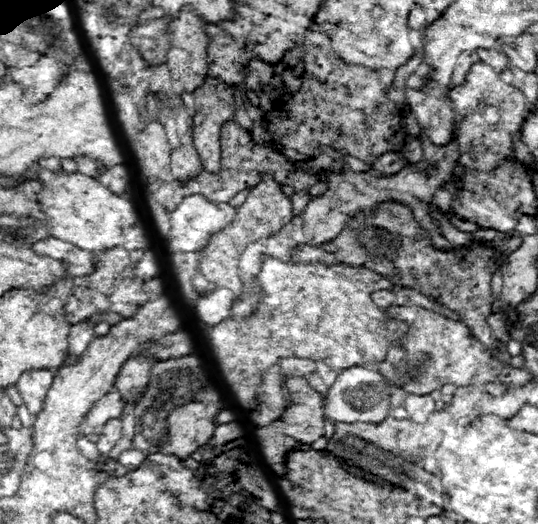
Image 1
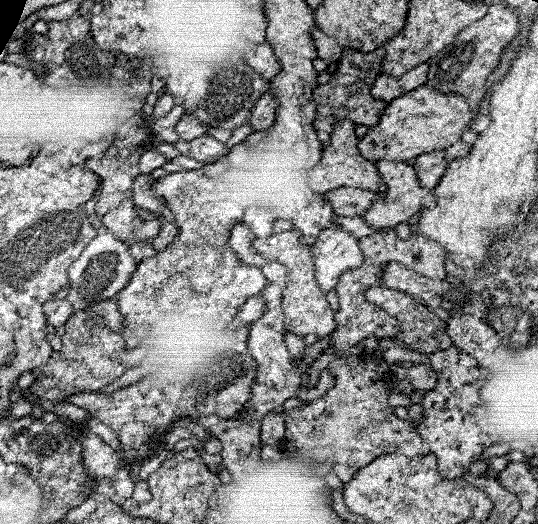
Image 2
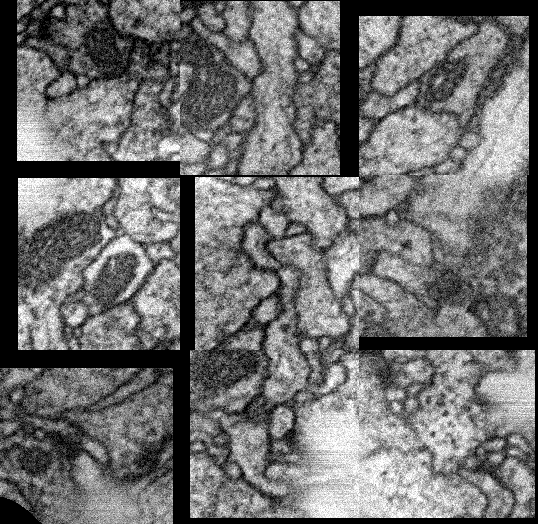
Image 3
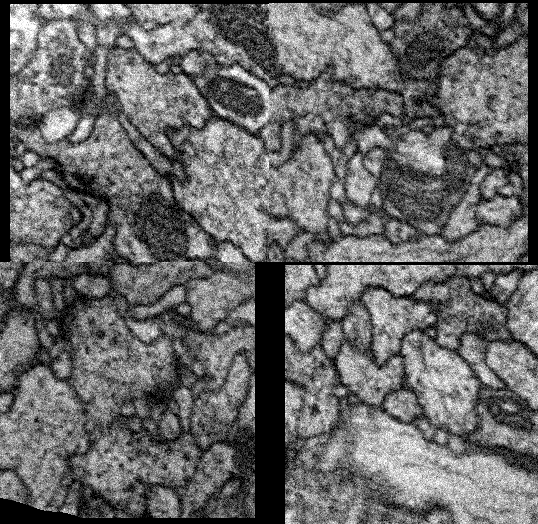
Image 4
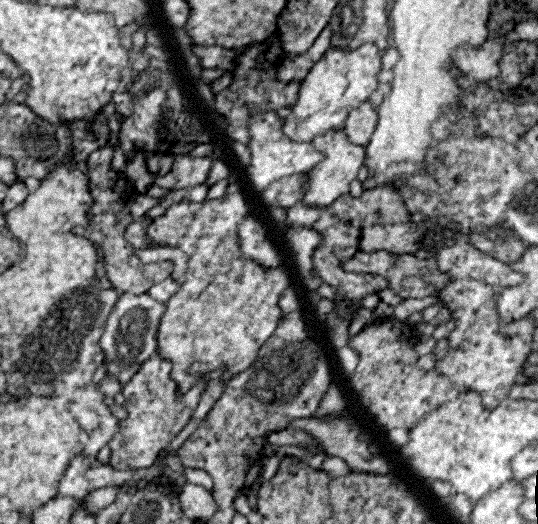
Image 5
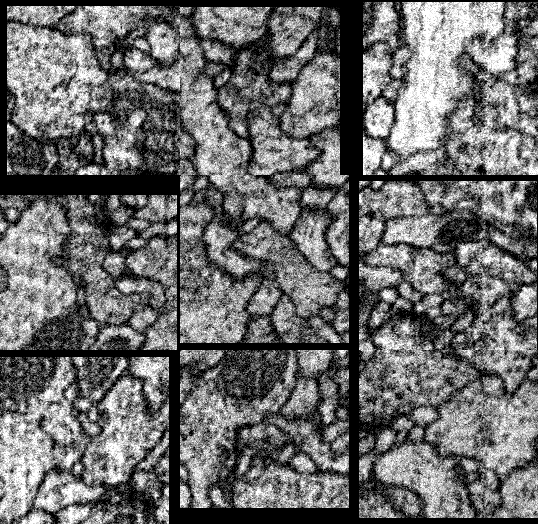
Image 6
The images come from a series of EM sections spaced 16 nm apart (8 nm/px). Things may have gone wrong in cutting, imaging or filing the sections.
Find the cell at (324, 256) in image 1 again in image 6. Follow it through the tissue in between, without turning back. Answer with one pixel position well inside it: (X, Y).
(262, 302)

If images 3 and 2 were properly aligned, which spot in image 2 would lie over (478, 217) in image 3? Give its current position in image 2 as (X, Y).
(489, 229)

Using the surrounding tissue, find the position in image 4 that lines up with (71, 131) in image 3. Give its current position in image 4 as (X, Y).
(337, 33)

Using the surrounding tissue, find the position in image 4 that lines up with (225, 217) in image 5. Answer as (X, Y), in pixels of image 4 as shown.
(305, 208)

